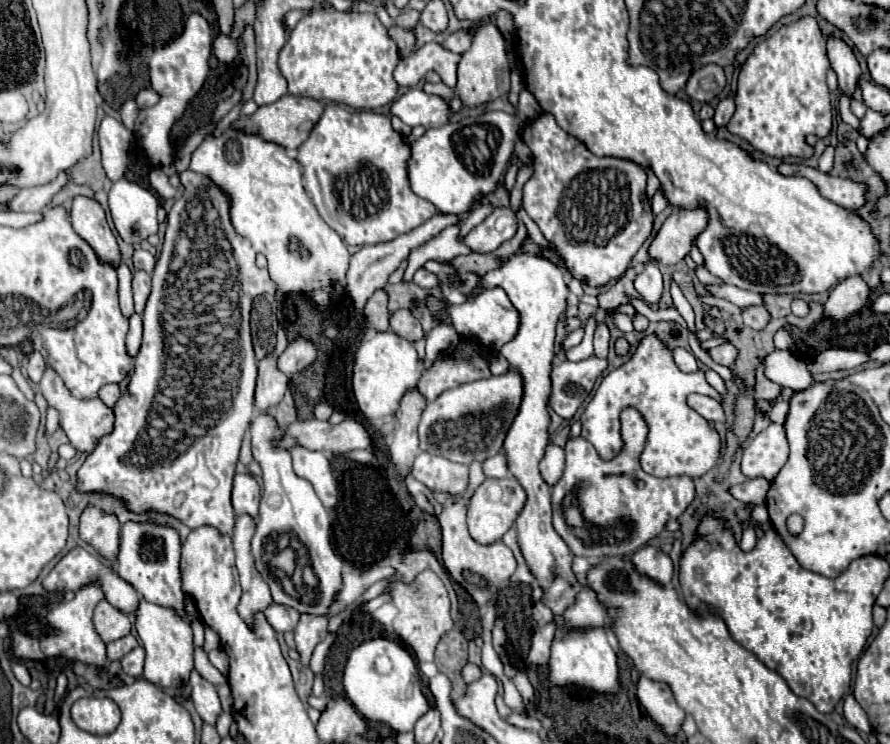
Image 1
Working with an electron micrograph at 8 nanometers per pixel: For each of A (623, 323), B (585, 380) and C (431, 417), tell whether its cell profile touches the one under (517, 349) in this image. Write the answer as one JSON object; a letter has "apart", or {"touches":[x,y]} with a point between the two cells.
{"A":"apart","B":{"touches":[550,385]},"C":{"touches":[518,407]}}

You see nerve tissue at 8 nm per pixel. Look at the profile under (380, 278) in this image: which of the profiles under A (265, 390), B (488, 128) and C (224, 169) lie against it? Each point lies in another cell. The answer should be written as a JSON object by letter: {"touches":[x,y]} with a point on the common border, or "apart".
{"A":"apart","B":{"touches":[450,213]},"C":{"touches":[346,271]}}

